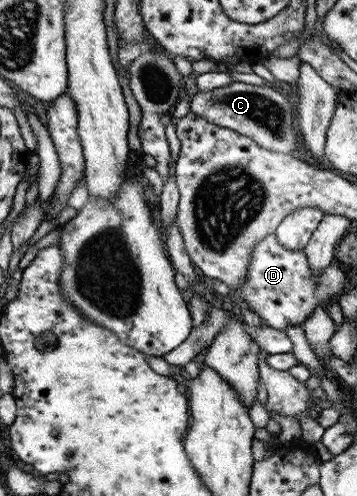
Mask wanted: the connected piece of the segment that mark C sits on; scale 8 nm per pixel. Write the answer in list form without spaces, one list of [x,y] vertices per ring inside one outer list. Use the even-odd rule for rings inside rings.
[[[233,82],[215,90],[198,91],[193,94],[188,104],[193,115],[202,117],[216,126],[237,131],[253,139],[261,148],[289,155],[298,146],[298,133],[293,124],[293,108],[279,92],[276,92],[274,85],[267,88]]]

